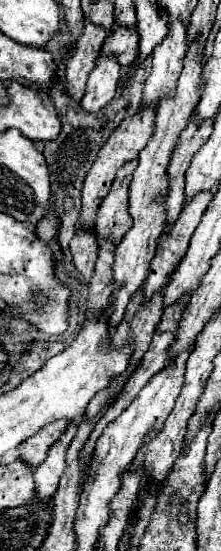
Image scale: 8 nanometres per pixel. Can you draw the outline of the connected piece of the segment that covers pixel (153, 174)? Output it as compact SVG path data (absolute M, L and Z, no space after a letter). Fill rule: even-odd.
M191 43L187 49L187 55L183 59L183 71L179 75L177 87L175 87L175 95L163 97L159 101L157 107L157 127L155 133L151 137L151 141L147 143L147 147L139 153L139 165L133 173L133 181L129 187L129 211L133 217L133 227L127 231L127 235L123 237L123 241L117 245L117 253L115 253L115 265L113 265L113 303L115 303L115 311L111 317L111 327L119 325L127 303L131 301L131 295L145 283L147 279L147 271L149 271L149 263L155 255L155 247L157 247L157 237L163 233L163 225L165 225L165 205L163 199L167 197L167 189L169 189L169 179L167 179L167 167L169 167L169 159L173 155L173 149L179 141L179 133L187 127L189 117L195 109L195 105L199 103L199 85L203 83L203 67L205 67L205 55L203 51L199 53L199 45Z

